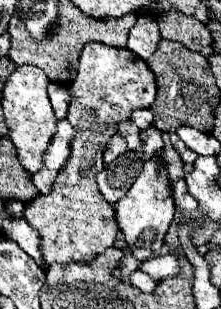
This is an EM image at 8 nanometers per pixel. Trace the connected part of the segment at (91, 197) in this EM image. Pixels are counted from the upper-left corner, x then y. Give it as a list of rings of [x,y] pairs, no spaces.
[[[91,42],[85,44],[81,58],[79,58],[79,72],[75,80],[69,86],[71,102],[67,110],[67,120],[75,128],[75,138],[71,140],[71,156],[67,164],[59,170],[57,180],[51,188],[49,194],[37,194],[35,200],[29,200],[25,204],[23,218],[39,232],[41,238],[41,252],[43,260],[47,266],[51,264],[73,264],[73,262],[91,262],[91,258],[99,256],[107,248],[115,246],[115,236],[117,236],[117,224],[115,224],[115,214],[113,206],[103,200],[95,176],[103,170],[103,152],[111,136],[115,134],[115,126],[121,120],[127,120],[133,110],[137,108],[149,108],[155,100],[157,84],[153,72],[147,68],[147,64],[135,56],[127,48],[111,48],[107,44]]]

